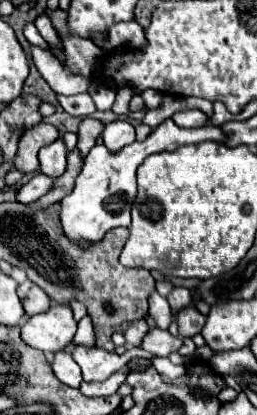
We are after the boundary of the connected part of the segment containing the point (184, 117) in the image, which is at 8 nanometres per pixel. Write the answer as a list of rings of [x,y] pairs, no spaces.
[[[185,109],[185,111],[175,113],[171,119],[175,121],[175,125],[189,129],[189,127],[195,127],[195,125],[203,125],[207,121],[207,115],[203,115],[199,109]]]

